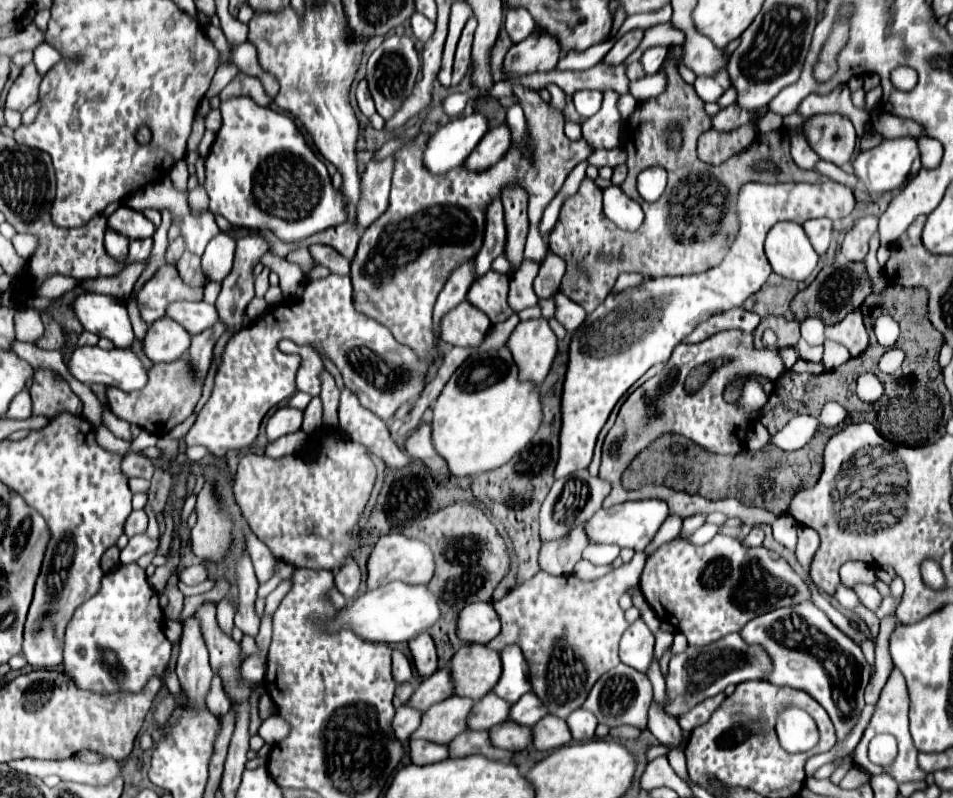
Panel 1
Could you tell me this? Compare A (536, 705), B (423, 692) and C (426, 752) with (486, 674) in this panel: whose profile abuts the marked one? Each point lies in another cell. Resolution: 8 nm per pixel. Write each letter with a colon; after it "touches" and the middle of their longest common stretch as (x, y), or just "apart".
A: apart
B: touches (452, 679)
C: apart

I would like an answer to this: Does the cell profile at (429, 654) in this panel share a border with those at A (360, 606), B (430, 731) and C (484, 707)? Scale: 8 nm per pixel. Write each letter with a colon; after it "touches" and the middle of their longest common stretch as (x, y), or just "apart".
A: touches (417, 636)
B: apart
C: apart

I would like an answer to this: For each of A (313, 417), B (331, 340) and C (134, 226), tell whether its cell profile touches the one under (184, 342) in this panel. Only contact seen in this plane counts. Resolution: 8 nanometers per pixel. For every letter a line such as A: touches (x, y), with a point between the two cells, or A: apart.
A: apart
B: apart
C: apart

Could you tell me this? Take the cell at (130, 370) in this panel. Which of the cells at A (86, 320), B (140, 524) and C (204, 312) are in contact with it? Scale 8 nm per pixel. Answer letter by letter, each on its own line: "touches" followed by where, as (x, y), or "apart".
A: touches (122, 349)
B: apart
C: apart

